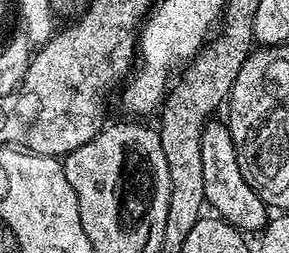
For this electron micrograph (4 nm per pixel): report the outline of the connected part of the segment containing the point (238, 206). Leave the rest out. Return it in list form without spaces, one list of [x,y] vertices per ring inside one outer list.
[[[209,121],[202,132],[201,150],[205,203],[216,209],[213,210],[215,217],[223,218],[241,232],[263,230],[270,217],[269,207],[264,205],[264,201],[257,196],[254,188],[250,188],[250,184],[246,184],[246,179],[242,177],[242,168],[238,168],[238,152],[234,148],[234,140],[223,121]]]

